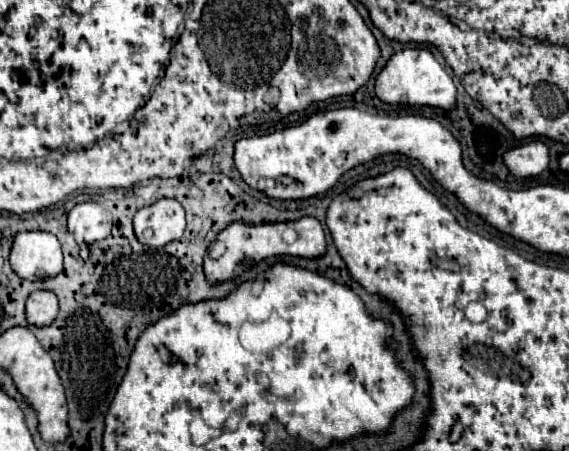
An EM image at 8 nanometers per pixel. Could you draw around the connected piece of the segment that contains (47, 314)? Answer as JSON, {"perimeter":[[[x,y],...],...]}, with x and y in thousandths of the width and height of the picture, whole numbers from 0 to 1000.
{"perimeter":[[[63,643],[46,670],[46,705],[60,723],[88,723],[102,696],[102,661],[91,643]]]}

